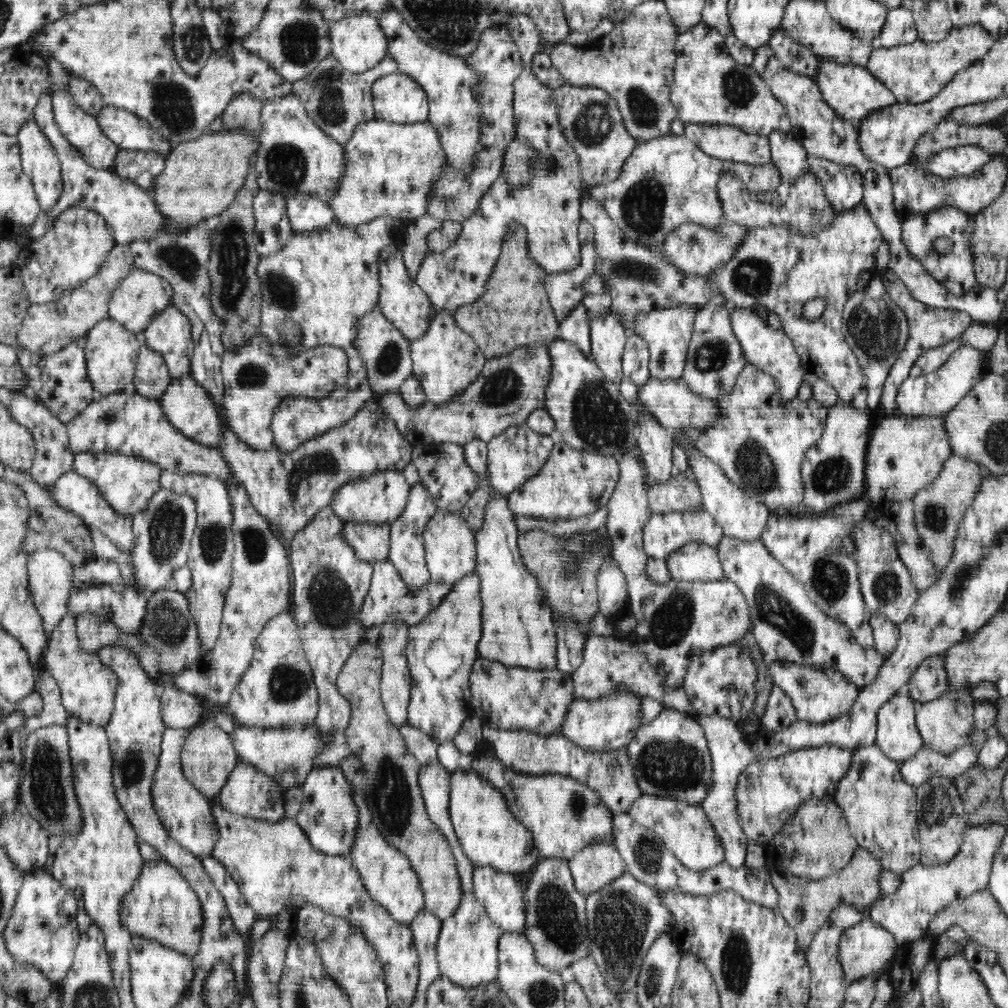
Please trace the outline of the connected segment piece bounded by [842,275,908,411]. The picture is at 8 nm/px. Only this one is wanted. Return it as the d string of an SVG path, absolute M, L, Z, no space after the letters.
M878 275L866 286L856 290L844 306L842 332L846 342L857 356L860 367L867 379L867 410L881 404L881 394L888 374L894 366L908 338L908 323L904 311L888 295Z

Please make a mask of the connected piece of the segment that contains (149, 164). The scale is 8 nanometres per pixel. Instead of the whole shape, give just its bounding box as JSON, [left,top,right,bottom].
[111,149,165,193]

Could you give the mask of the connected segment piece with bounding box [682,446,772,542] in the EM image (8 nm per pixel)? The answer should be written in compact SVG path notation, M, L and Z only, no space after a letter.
M682 446L688 457L688 468L696 474L696 484L702 493L704 509L712 515L723 529L723 534L737 540L746 542L758 542L762 538L762 532L766 528L766 521L772 516L772 512L766 505L750 498L743 493L708 457L697 450L691 450Z

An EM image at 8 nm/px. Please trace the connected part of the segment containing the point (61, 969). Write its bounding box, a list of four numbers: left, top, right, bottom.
[3,868,81,982]

